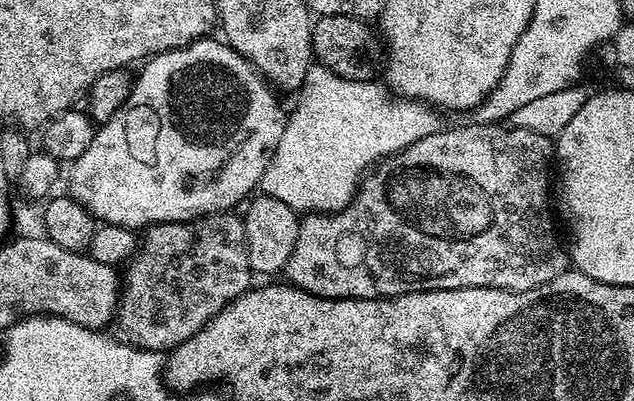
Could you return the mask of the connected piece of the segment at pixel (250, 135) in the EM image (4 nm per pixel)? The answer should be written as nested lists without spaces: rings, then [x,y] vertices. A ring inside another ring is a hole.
[[[210,36],[200,37],[198,41],[191,41],[186,47],[181,49],[171,49],[167,53],[158,53],[156,57],[152,57],[144,62],[142,62],[141,68],[143,69],[137,76],[134,78],[131,94],[129,99],[125,101],[122,107],[115,112],[107,121],[102,122],[96,128],[95,134],[93,135],[93,143],[89,143],[89,147],[85,147],[85,151],[79,156],[78,164],[83,165],[83,169],[75,169],[71,173],[71,189],[69,189],[70,196],[74,197],[75,200],[85,206],[85,208],[91,212],[92,217],[98,219],[100,222],[109,224],[109,225],[120,225],[126,229],[134,229],[136,231],[142,231],[147,228],[149,225],[160,225],[162,221],[192,221],[195,217],[204,217],[210,213],[226,213],[228,211],[234,210],[236,208],[235,204],[238,201],[246,202],[248,198],[252,196],[259,189],[259,180],[265,175],[265,167],[269,167],[269,159],[273,159],[273,155],[277,151],[277,143],[281,143],[281,135],[285,131],[287,126],[287,113],[285,112],[285,105],[279,102],[280,94],[276,92],[272,86],[268,85],[267,80],[254,69],[249,62],[244,59],[244,57],[239,54],[235,49],[232,49],[230,45],[224,43],[222,40],[211,41]]]

